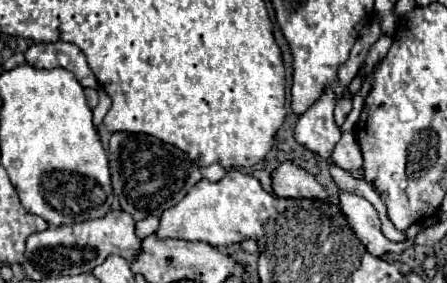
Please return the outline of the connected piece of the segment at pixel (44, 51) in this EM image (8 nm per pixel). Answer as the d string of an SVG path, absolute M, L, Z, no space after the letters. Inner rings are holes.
M53 42L53 44L33 44L25 52L27 64L39 70L53 70L53 68L65 68L69 70L83 88L99 88L99 82L95 74L91 72L85 54L75 46L67 42Z

